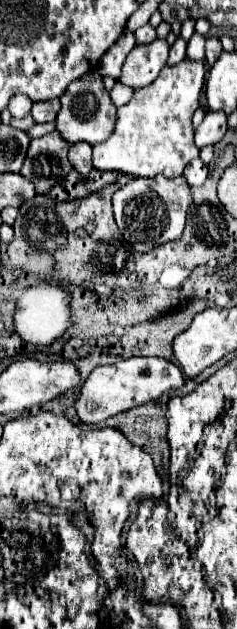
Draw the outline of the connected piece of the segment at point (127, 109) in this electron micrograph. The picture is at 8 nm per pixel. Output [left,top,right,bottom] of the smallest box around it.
[94,58,206,178]

